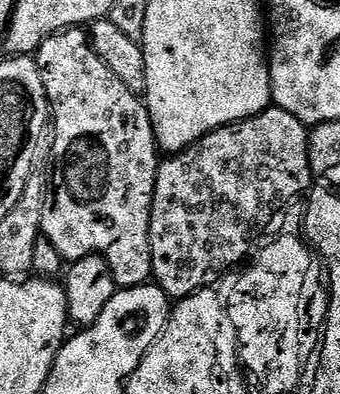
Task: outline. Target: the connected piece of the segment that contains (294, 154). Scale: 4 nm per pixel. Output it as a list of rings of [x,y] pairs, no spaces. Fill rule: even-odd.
[[[272,105],[257,116],[222,126],[197,140],[186,150],[164,157],[159,163],[159,171],[155,177],[153,188],[153,204],[151,205],[151,223],[149,224],[149,248],[151,249],[151,278],[154,285],[160,286],[167,293],[168,299],[188,298],[199,290],[208,289],[218,283],[220,277],[234,271],[248,257],[252,249],[251,241],[290,204],[294,198],[302,199],[312,189],[313,175],[309,164],[309,130],[297,116],[285,112],[280,106]]]

